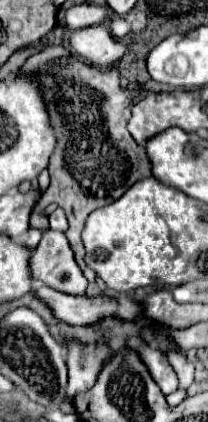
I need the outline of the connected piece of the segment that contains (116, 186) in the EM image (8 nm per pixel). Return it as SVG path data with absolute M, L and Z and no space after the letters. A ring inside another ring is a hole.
M46 47L32 55L20 73L40 73L50 121L58 135L58 145L48 165L50 187L46 189L42 203L56 203L62 207L72 219L76 237L80 237L92 211L114 203L136 181L152 175L146 149L136 145L122 117L122 111L132 101L130 91L120 87L116 69L102 71L86 65L70 57L64 47ZM62 57L68 59L68 67L50 65L50 61L58 61Z

